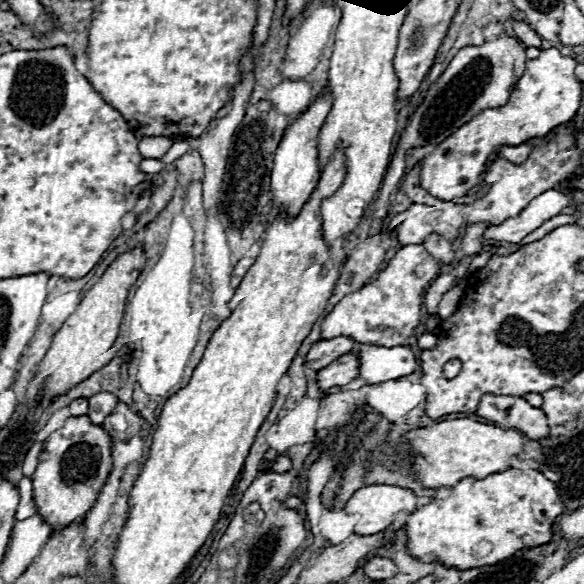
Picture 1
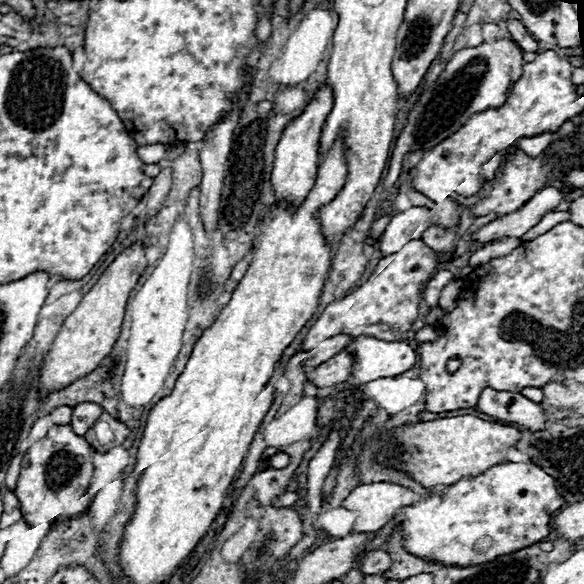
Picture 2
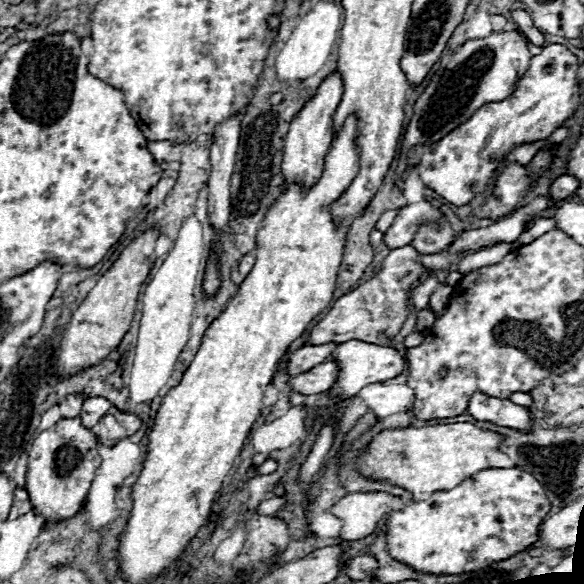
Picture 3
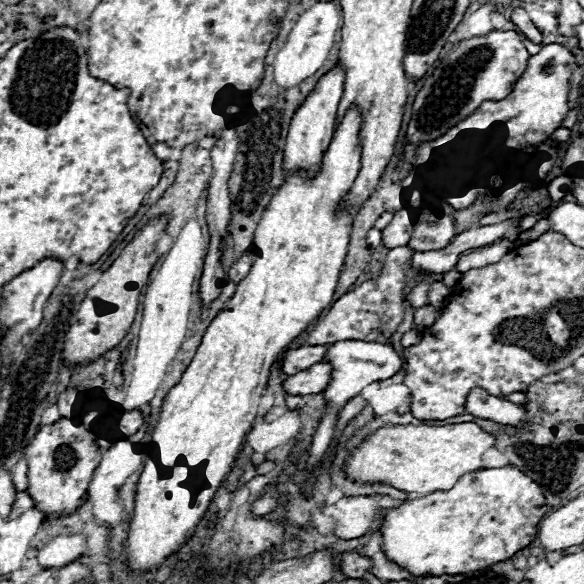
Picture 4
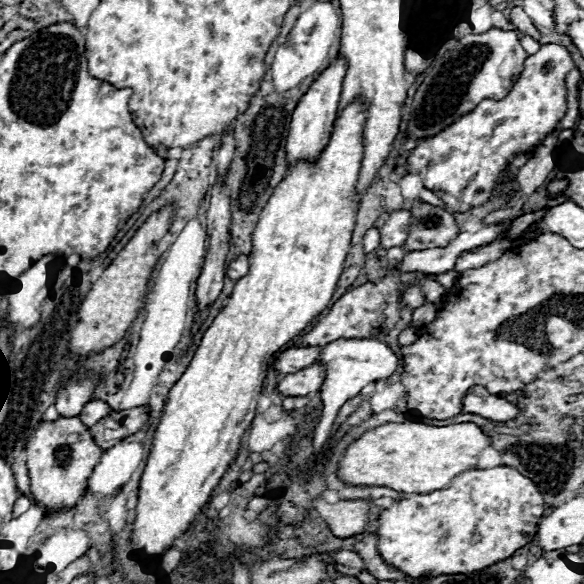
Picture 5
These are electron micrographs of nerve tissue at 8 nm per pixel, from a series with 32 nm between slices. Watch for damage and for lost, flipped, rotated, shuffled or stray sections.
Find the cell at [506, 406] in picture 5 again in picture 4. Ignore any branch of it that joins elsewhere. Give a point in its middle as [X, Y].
[480, 404]

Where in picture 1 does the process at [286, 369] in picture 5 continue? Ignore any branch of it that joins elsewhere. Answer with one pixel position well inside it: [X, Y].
[323, 353]

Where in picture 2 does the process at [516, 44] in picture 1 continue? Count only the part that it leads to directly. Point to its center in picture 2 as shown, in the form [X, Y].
[476, 79]

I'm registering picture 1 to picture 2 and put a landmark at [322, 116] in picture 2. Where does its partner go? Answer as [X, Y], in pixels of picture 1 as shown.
[324, 112]

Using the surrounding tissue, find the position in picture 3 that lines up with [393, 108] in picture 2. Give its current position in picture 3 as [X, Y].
[402, 101]

